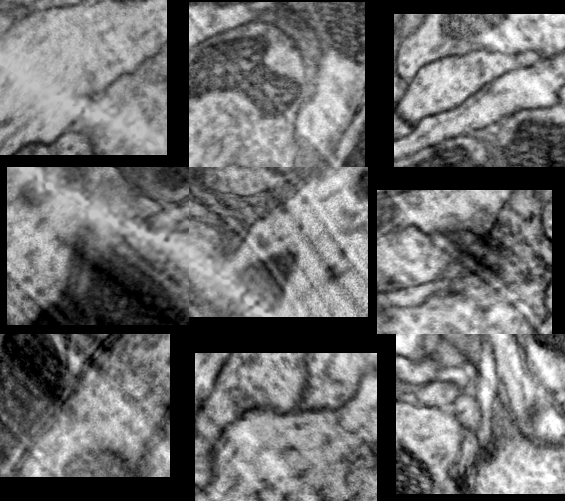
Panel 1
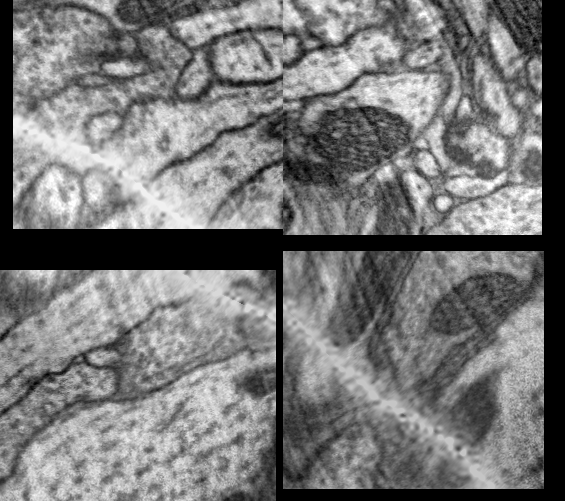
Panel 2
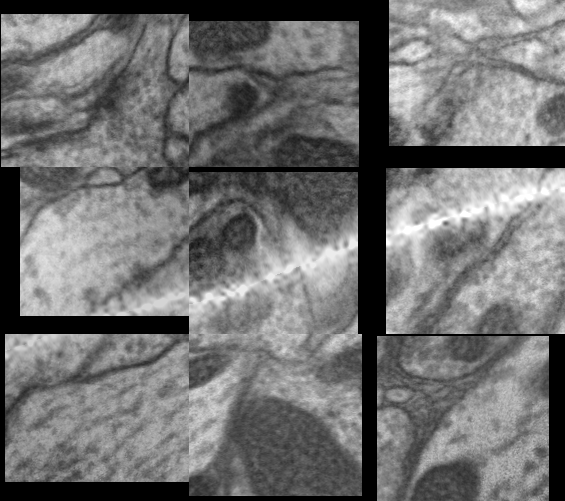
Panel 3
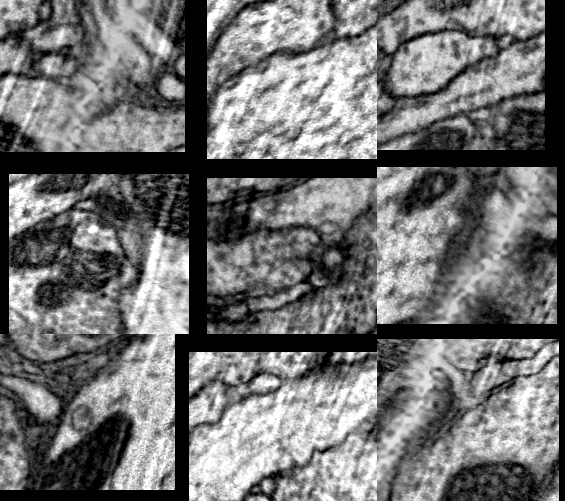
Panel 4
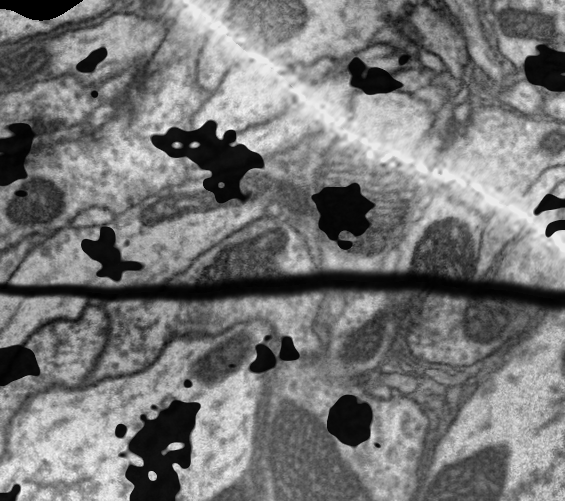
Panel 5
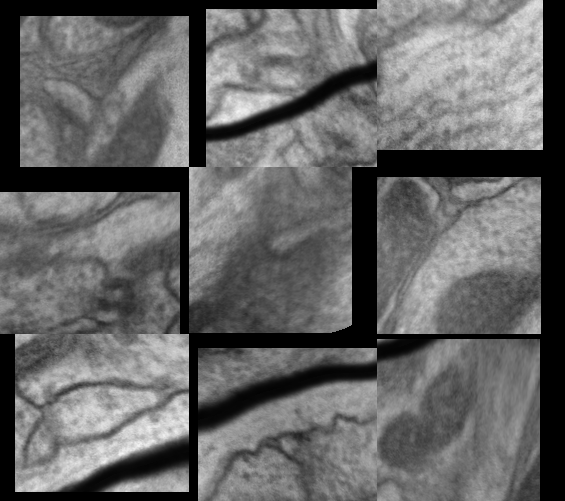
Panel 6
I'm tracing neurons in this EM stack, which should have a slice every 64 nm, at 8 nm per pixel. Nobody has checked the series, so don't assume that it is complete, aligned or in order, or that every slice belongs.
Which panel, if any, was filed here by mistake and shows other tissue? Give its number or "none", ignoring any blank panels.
none

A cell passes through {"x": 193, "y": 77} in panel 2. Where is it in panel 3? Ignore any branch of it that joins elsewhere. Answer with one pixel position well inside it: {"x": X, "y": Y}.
{"x": 178, "y": 151}

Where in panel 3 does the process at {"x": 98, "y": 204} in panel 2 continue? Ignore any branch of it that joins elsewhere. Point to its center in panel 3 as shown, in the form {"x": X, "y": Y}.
{"x": 107, "y": 174}

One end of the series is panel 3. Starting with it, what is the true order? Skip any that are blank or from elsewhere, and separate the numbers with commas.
3, 5, 1, 4, 6, 2

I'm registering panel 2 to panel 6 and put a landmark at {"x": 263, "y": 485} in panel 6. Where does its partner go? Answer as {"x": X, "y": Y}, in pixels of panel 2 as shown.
{"x": 67, "y": 393}

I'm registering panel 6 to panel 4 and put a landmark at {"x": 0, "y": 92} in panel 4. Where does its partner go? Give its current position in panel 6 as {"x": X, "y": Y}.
{"x": 219, "y": 105}

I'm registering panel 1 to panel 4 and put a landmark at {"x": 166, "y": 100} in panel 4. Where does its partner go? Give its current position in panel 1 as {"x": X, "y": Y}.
{"x": 551, "y": 446}

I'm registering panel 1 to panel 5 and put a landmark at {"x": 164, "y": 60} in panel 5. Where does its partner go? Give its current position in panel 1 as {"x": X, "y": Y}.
{"x": 509, "y": 217}

